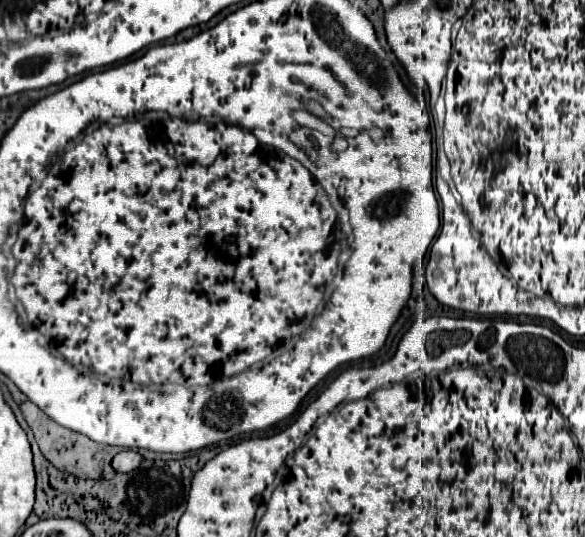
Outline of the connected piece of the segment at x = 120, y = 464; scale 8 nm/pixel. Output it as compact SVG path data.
M127 449L127 451L121 451L113 457L113 469L121 471L121 473L129 473L129 471L137 469L141 465L141 461L143 461L143 457L137 451Z

